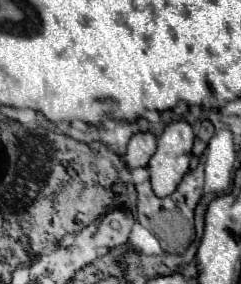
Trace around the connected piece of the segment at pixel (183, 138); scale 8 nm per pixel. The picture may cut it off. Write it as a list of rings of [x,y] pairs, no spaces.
[[[171,121],[159,135],[157,151],[147,165],[151,187],[159,197],[171,195],[189,171],[193,139],[193,127],[187,121]]]

